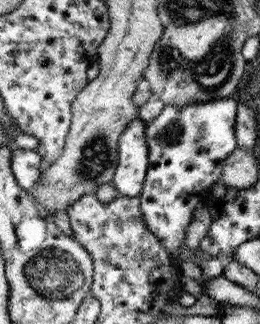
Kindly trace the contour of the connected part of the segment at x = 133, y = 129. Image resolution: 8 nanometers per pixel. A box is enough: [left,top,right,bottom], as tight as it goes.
[111,118,150,197]

